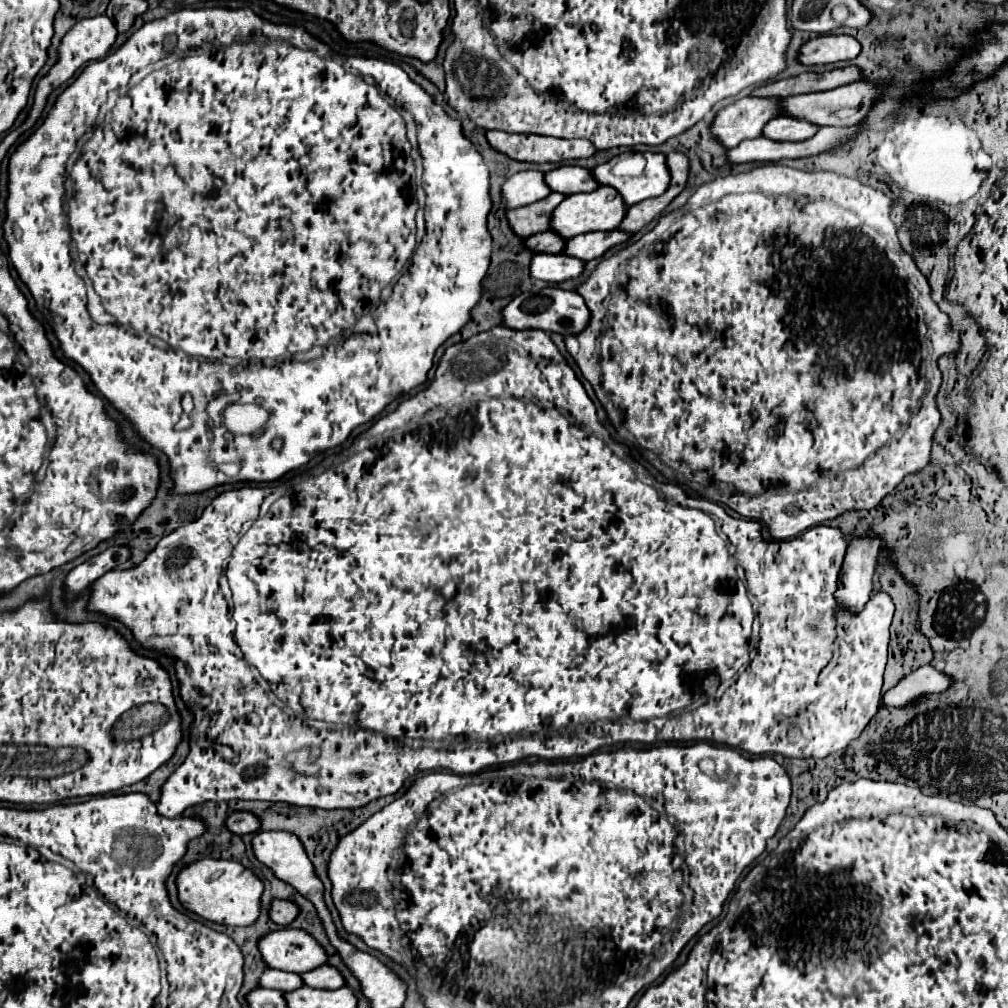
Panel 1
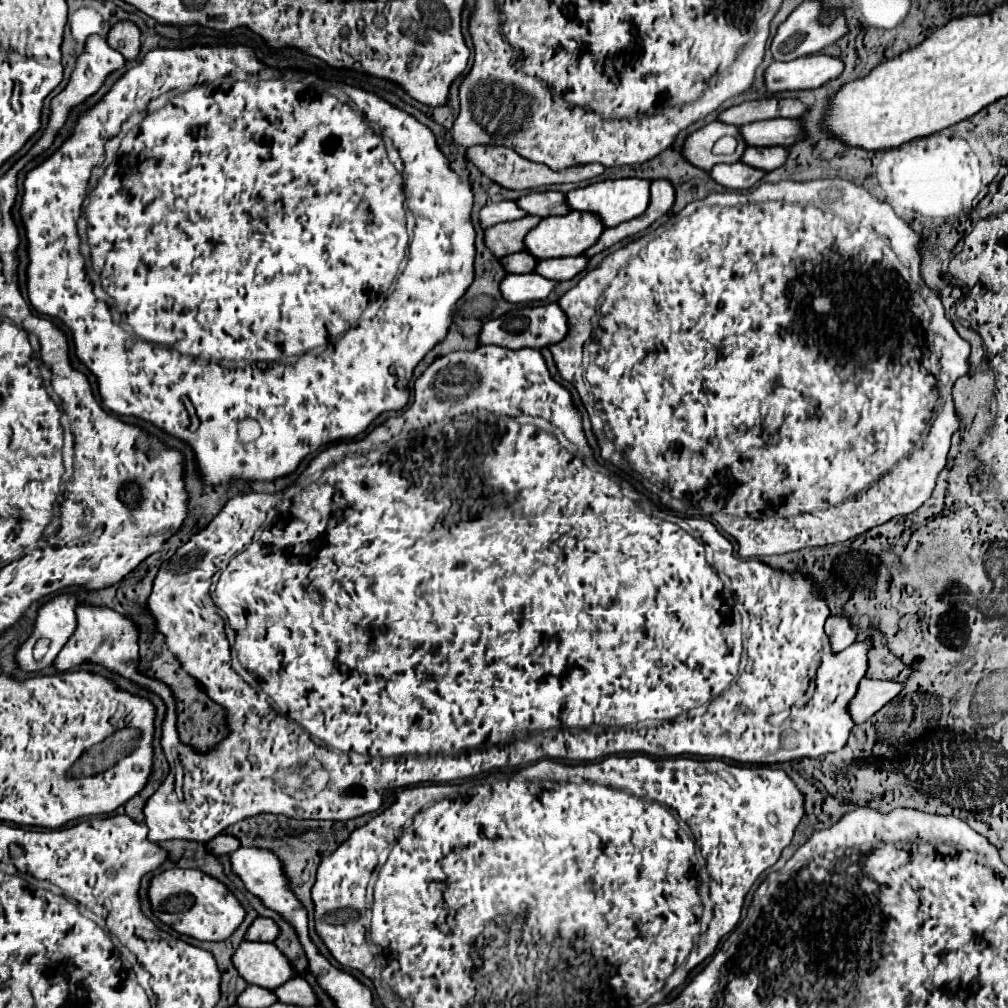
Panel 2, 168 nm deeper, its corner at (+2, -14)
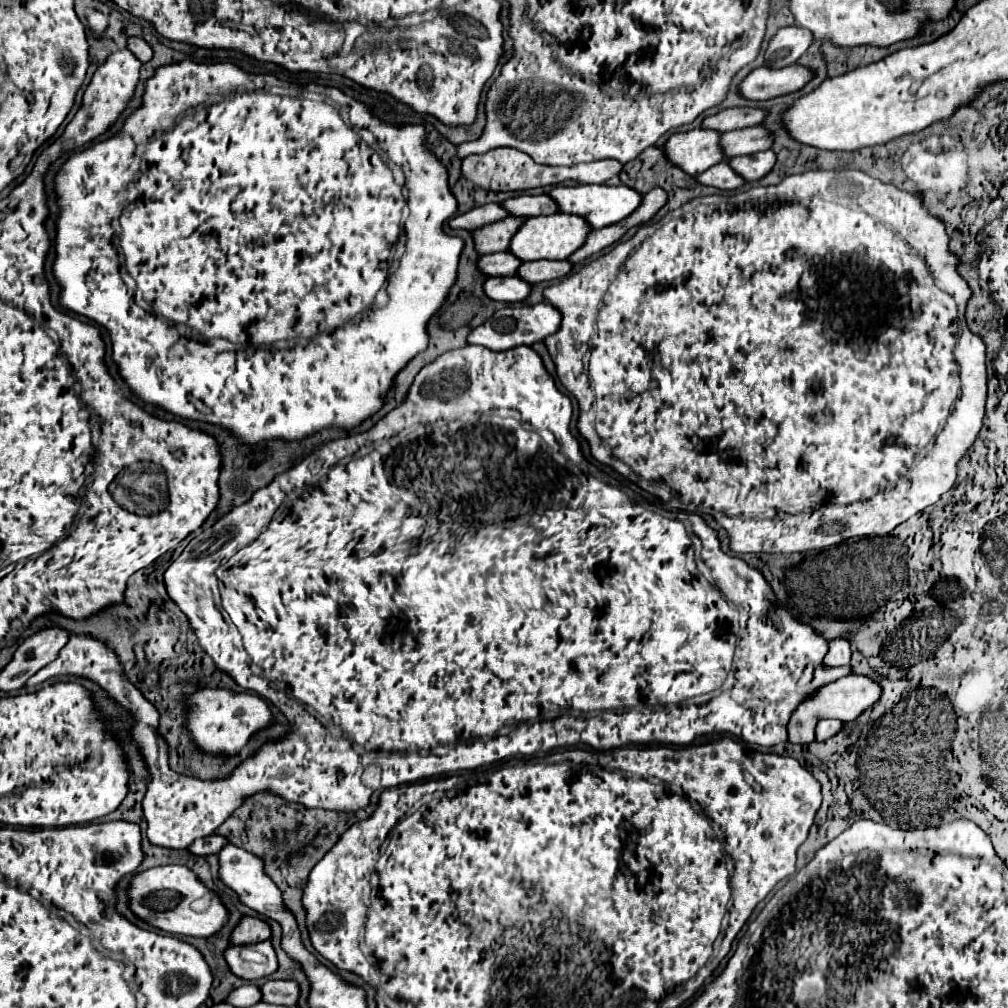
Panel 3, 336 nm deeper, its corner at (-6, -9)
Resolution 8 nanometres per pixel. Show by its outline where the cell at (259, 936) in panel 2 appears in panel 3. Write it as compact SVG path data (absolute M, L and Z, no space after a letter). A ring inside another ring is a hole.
M245 917L231 933L231 945L251 945L257 941L267 941L271 937L271 927L259 917Z

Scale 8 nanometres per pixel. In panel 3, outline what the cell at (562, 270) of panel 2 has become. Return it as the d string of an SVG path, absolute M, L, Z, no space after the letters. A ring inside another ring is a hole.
M565 259L565 261L527 261L527 263L521 263L519 267L519 275L521 279L529 281L529 283L537 283L537 281L551 281L551 279L561 279L565 275L571 273L571 263Z

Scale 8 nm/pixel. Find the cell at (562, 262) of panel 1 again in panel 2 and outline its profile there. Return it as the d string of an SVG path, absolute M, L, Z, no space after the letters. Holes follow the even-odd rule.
M531 272L531 274L507 274L501 280L499 290L507 302L523 304L523 302L545 300L551 294L553 286L555 282L545 280L543 276L537 276L535 272Z

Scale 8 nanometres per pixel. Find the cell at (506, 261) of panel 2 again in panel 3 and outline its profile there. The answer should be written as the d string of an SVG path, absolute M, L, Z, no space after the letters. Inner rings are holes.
M505 251L505 253L491 253L491 255L481 255L479 257L479 269L493 277L493 275L515 275L517 273L517 267L521 265L523 261L517 259L515 255L511 255L511 251Z

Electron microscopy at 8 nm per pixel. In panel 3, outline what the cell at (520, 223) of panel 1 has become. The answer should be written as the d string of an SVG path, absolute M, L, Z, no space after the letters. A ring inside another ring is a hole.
M505 217L497 223L485 225L477 231L473 231L475 237L475 247L479 251L479 255L485 253L499 253L499 251L509 251L509 243L513 239L513 235L519 231L519 227L527 221L527 217Z

